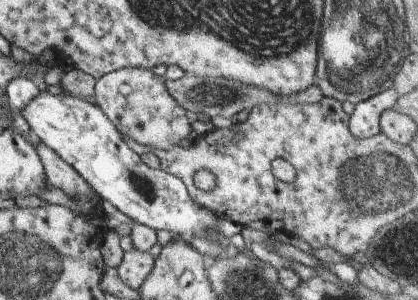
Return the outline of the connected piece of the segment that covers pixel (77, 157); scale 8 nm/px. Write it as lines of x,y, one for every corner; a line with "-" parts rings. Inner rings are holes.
47,89
39,91
36,97
33,97
22,107
21,113
24,121
28,124
30,133
53,152
58,154
82,179
97,193
100,199
105,199
130,217
136,224
144,224
151,227
154,231
162,229
168,231
171,235
178,235
187,240
190,236
204,236
204,229
215,228
218,230
214,221
216,216
206,209
199,206
190,199
185,185
172,174
162,171
161,168
150,169
141,157
126,146
121,133
106,119
102,110
94,103
88,100
74,97
64,91

